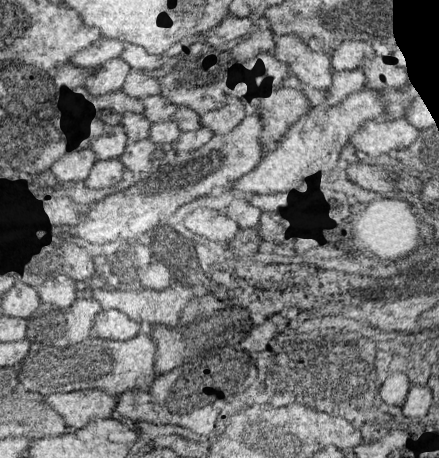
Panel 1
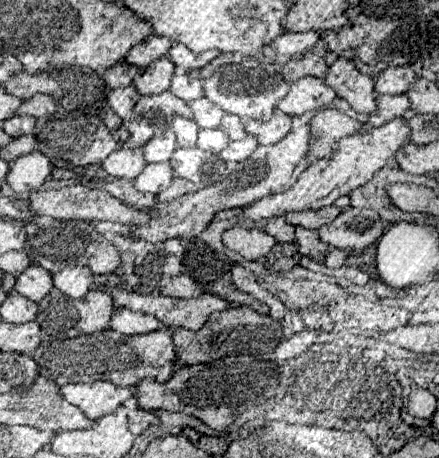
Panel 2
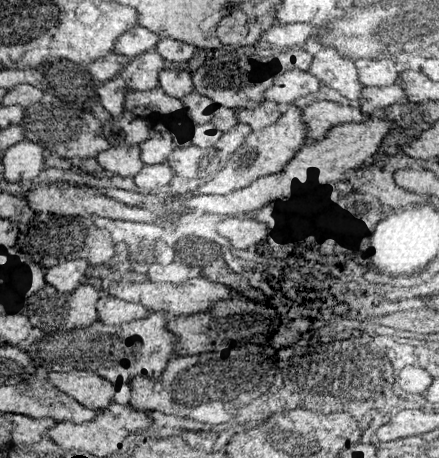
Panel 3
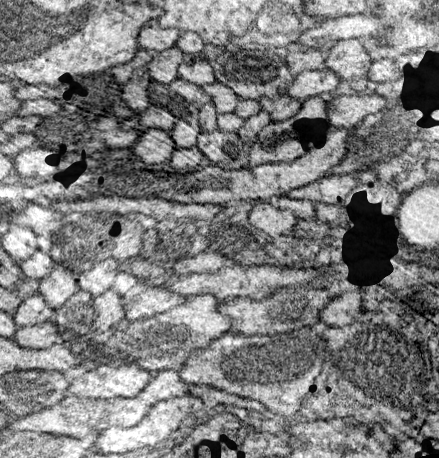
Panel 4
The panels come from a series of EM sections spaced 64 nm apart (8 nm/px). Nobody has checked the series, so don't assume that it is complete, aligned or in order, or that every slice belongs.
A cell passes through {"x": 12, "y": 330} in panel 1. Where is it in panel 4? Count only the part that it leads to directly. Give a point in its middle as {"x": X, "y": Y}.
{"x": 32, "y": 312}

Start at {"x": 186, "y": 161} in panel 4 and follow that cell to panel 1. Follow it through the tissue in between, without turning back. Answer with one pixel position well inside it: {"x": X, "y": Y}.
{"x": 105, "y": 174}

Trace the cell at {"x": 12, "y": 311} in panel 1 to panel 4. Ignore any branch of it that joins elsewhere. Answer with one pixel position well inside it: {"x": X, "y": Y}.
{"x": 58, "y": 288}

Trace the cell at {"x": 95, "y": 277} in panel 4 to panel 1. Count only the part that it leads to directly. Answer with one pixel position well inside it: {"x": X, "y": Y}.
{"x": 62, "y": 291}

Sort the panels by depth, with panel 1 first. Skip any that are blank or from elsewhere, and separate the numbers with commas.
1, 2, 3, 4

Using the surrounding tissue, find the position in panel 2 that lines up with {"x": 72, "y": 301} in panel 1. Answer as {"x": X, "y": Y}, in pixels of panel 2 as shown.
{"x": 82, "y": 292}

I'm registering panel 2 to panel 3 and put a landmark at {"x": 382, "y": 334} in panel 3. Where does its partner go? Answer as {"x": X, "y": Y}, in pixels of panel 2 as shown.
{"x": 395, "y": 351}

